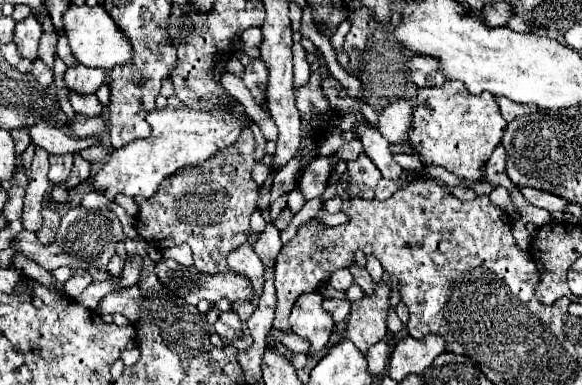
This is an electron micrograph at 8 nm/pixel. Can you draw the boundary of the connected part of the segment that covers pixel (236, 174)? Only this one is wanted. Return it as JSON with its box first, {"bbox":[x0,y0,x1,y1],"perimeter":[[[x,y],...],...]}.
{"bbox":[136,129,258,273],"perimeter":[[[244,129],[230,153],[216,153],[198,165],[182,167],[178,173],[166,177],[158,193],[150,199],[136,199],[138,235],[154,249],[166,249],[188,243],[194,253],[194,267],[204,273],[228,271],[226,257],[232,249],[246,241],[250,231],[250,215],[256,209],[258,185],[252,181],[254,167],[254,135]]]}

